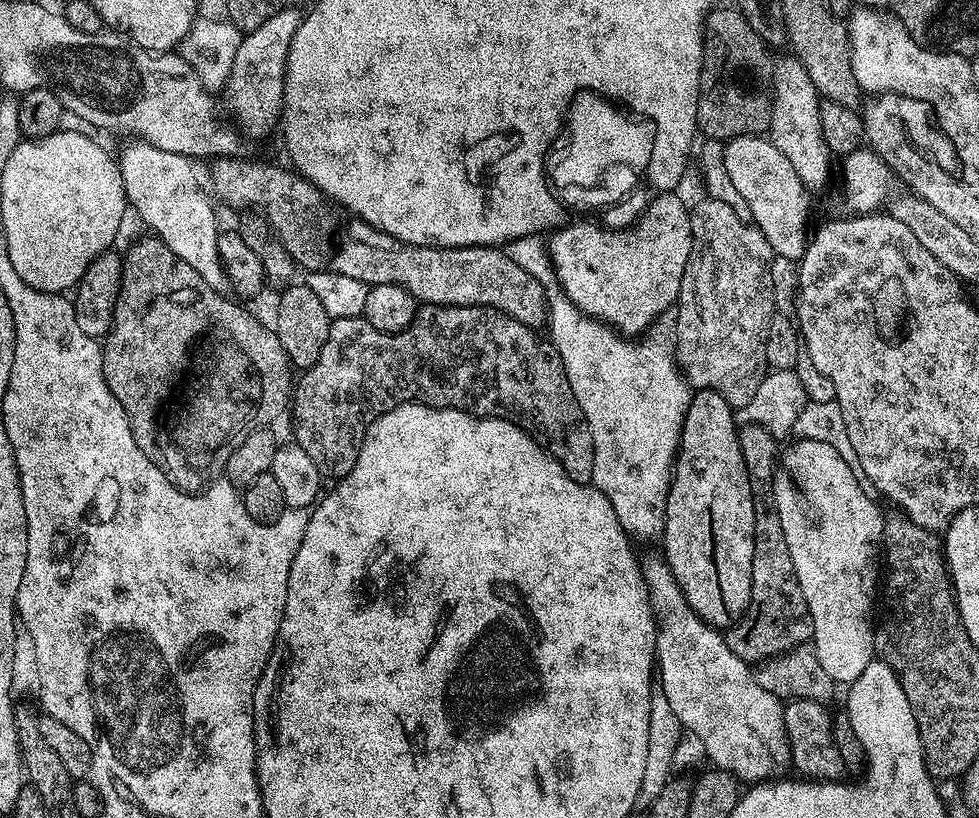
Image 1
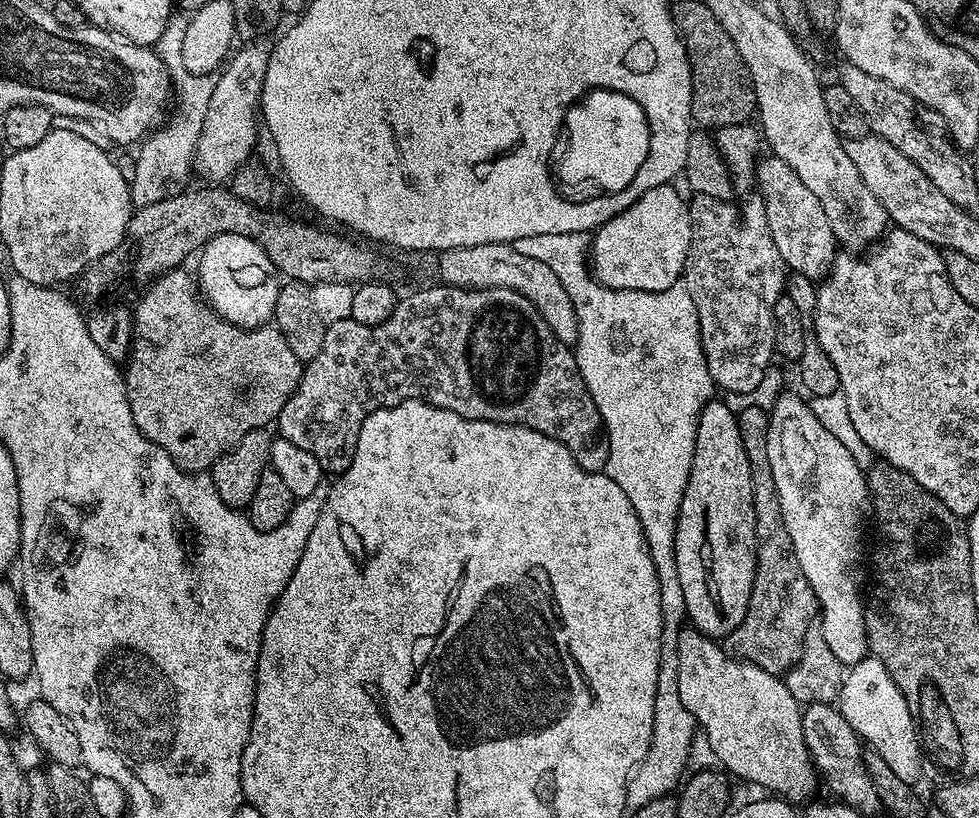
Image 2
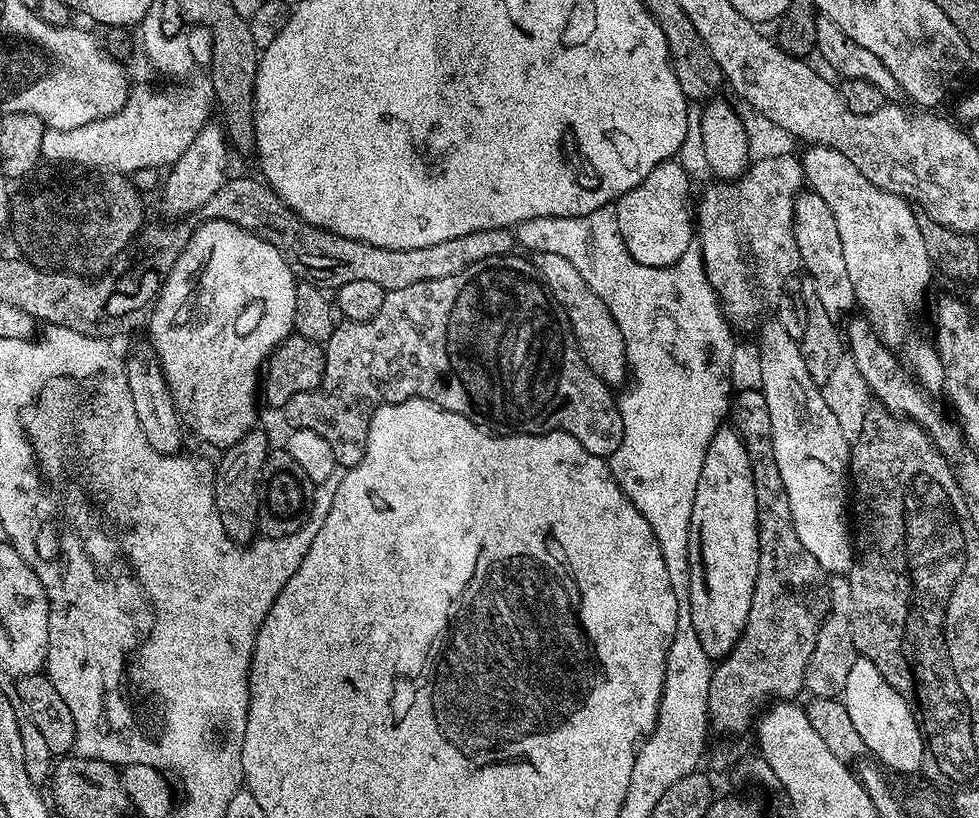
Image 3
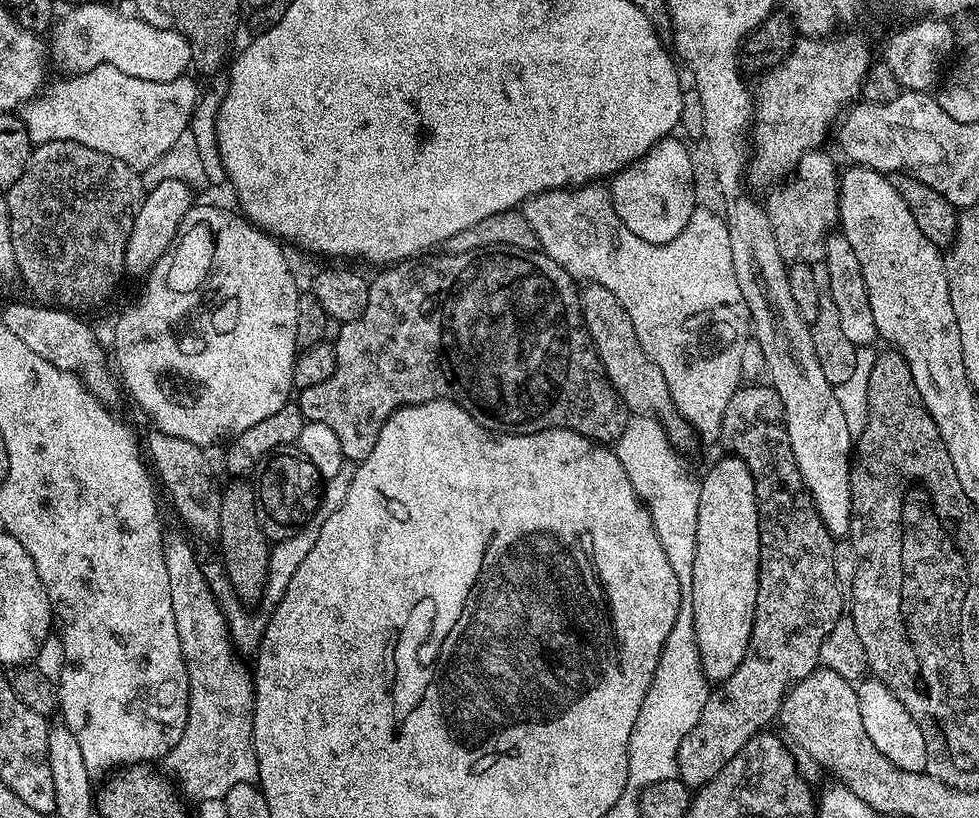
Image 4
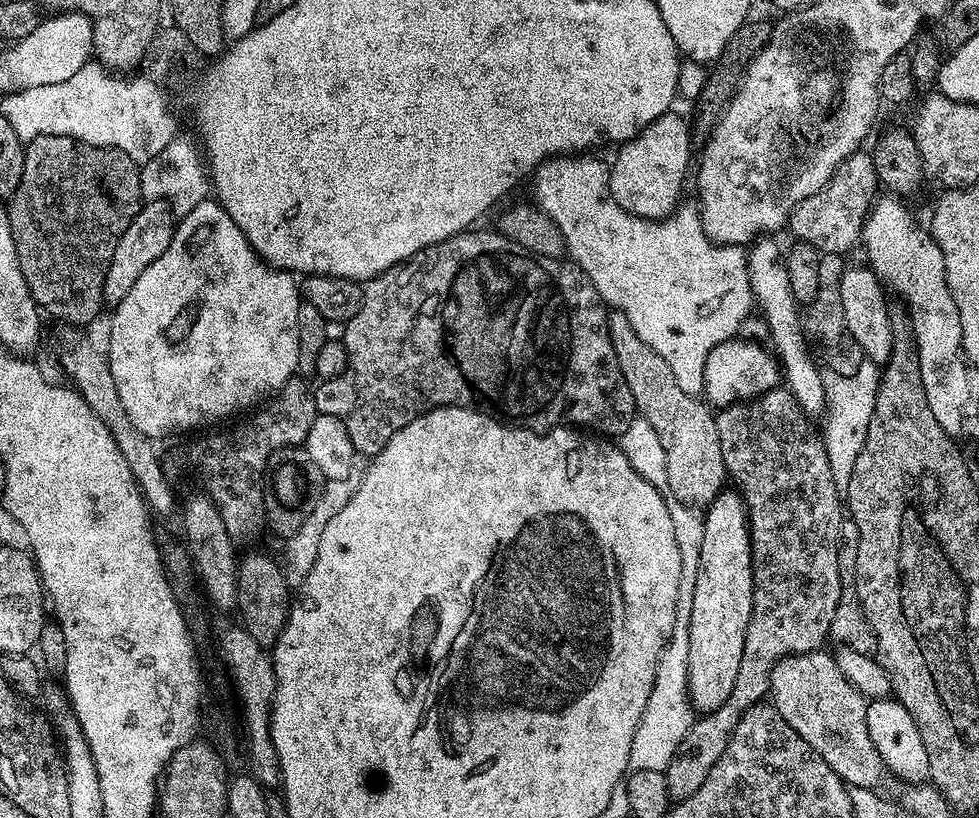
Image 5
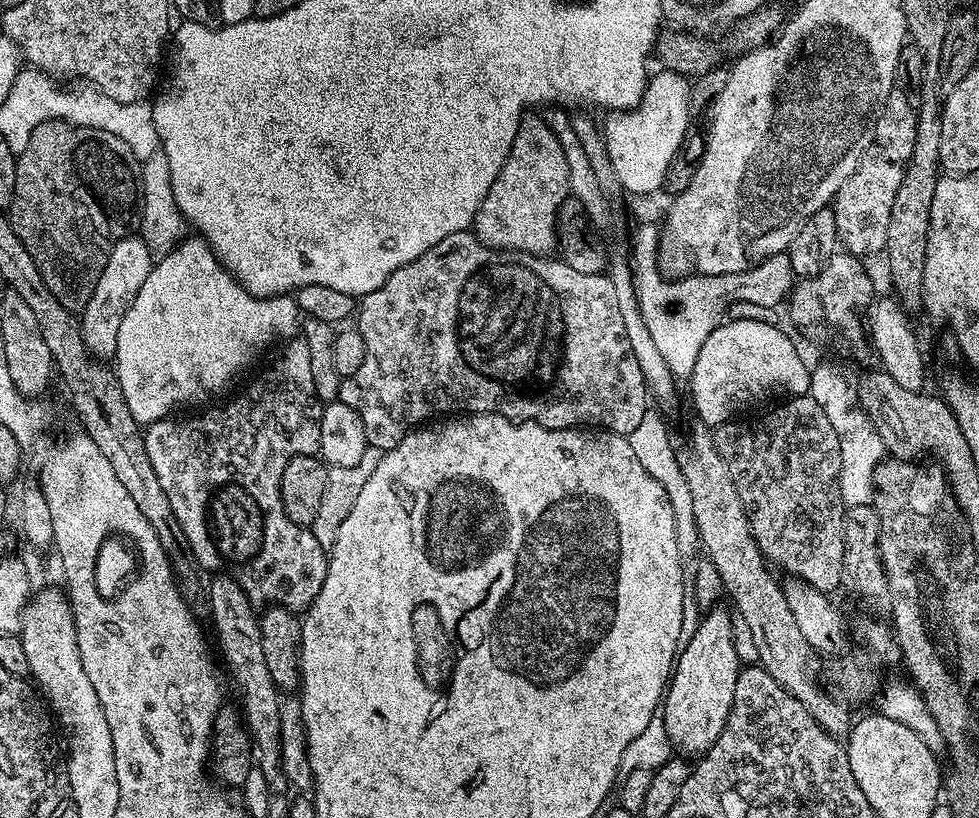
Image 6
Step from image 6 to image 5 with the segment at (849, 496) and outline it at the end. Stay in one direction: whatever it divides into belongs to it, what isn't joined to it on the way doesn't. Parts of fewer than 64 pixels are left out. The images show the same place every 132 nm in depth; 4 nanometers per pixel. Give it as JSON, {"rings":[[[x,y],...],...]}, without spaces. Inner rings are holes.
{"rings":[[[871,362],[858,366],[855,374],[825,371],[822,375],[824,387],[822,435],[836,489],[842,494],[847,494],[850,490],[850,474],[854,474],[854,462],[858,462],[858,454],[862,454],[862,446],[868,437],[870,418],[876,409],[876,395],[880,389],[881,375],[881,369]]]}

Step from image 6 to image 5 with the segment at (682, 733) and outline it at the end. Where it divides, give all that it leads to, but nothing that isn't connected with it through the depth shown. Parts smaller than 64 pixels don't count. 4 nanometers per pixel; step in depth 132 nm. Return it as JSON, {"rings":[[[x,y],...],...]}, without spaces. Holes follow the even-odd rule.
{"rings":[[[725,490],[703,513],[702,558],[698,562],[698,586],[694,586],[694,610],[690,610],[688,639],[688,699],[697,713],[718,710],[734,682],[738,679],[738,665],[742,663],[742,646],[746,642],[746,626],[752,613],[752,536],[748,533],[748,514],[743,499],[735,490]]]}

